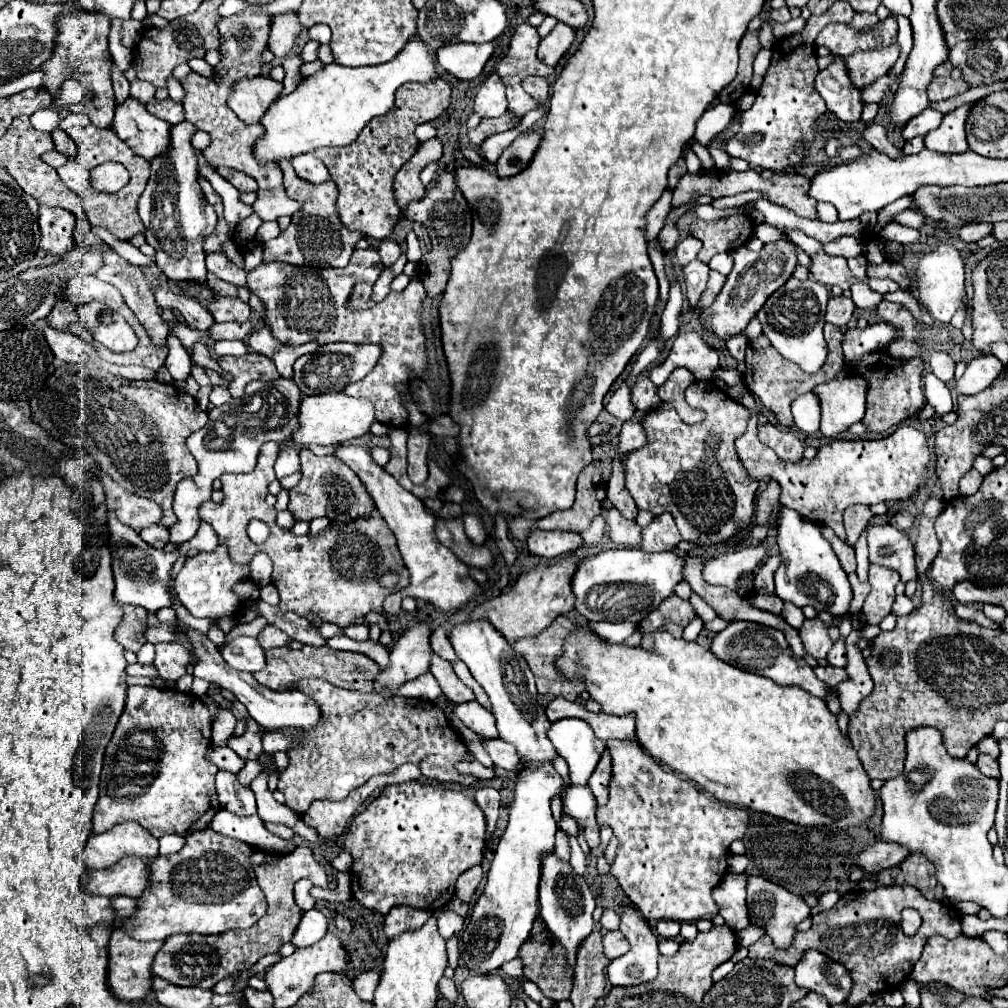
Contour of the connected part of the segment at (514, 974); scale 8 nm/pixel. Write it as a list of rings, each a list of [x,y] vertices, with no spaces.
[[[519,956],[513,958],[513,960],[509,960],[507,964],[501,966],[501,972],[507,974],[507,976],[511,976],[511,978],[519,978],[523,974],[523,960]]]

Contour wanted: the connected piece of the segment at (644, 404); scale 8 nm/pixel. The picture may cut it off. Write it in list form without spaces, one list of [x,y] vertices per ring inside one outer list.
[[[639,374],[635,386],[631,388],[631,402],[637,410],[651,410],[661,404],[661,398],[657,396],[657,386],[651,384],[647,374]]]

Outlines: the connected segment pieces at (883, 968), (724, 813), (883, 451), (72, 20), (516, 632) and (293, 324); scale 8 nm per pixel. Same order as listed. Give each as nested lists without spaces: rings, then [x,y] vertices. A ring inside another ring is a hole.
[[[903,884],[903,886],[881,886],[881,888],[871,890],[871,892],[853,890],[851,894],[843,894],[839,898],[839,902],[831,910],[823,910],[823,912],[813,916],[813,926],[807,932],[797,932],[795,934],[795,944],[787,952],[779,952],[771,944],[771,940],[767,940],[767,936],[761,936],[755,944],[749,946],[749,958],[769,958],[769,960],[775,960],[779,964],[787,964],[787,966],[795,968],[795,964],[803,958],[803,954],[807,950],[823,952],[825,956],[829,956],[835,962],[841,962],[849,970],[849,974],[853,978],[853,994],[851,994],[851,998],[847,1002],[849,1004],[859,1004],[859,1002],[863,1002],[867,998],[867,994],[889,992],[893,988],[899,988],[901,982],[911,972],[909,964],[919,960],[927,938],[933,936],[933,934],[941,934],[945,938],[955,938],[955,936],[961,934],[961,914],[957,912],[955,906],[945,904],[945,902],[937,902],[937,900],[927,900],[915,886],[909,886],[909,884]],[[907,906],[919,910],[919,914],[923,918],[923,924],[921,924],[919,932],[915,936],[909,936],[909,938],[903,934],[903,930],[899,926],[901,910],[907,908]]]
[[[607,740],[605,746],[613,760],[613,772],[609,784],[609,802],[597,808],[597,824],[611,826],[619,840],[611,874],[647,920],[661,920],[657,922],[657,932],[661,938],[677,938],[681,924],[675,924],[673,920],[697,922],[703,916],[719,914],[719,906],[711,894],[727,874],[729,846],[733,840],[745,836],[749,816],[745,808],[719,802],[713,796],[697,790],[691,782],[681,780],[677,774],[665,772],[635,740]]]
[[[749,410],[749,424],[741,438],[735,440],[737,456],[749,478],[761,480],[765,476],[777,480],[783,488],[783,506],[797,510],[811,522],[827,524],[845,542],[843,510],[851,504],[877,504],[889,500],[907,500],[929,478],[929,444],[921,426],[901,424],[891,436],[873,440],[833,440],[819,448],[813,460],[787,462],[781,460],[767,444],[757,438],[757,412]]]
[[[84,10],[77,14],[66,14],[59,22],[59,44],[55,48],[55,56],[51,56],[51,60],[47,60],[47,64],[43,64],[41,68],[47,74],[43,88],[51,94],[57,92],[59,84],[67,76],[81,80],[87,88],[93,90],[93,98],[89,102],[71,106],[69,110],[89,114],[91,122],[99,128],[111,128],[113,114],[115,114],[115,100],[113,100],[113,86],[111,86],[111,60],[107,56],[107,36],[109,36],[109,24],[107,20],[103,20],[103,16],[95,16]]]
[[[573,554],[553,566],[529,568],[517,578],[517,582],[513,584],[509,592],[501,592],[499,596],[475,606],[475,616],[487,616],[487,620],[491,620],[495,628],[499,628],[499,632],[503,632],[503,636],[507,636],[507,640],[513,640],[513,642],[517,642],[519,638],[537,636],[557,616],[567,614],[575,608],[575,594],[571,588],[571,580],[583,558],[585,556],[581,554]]]
[[[355,250],[351,262],[343,270],[333,268],[309,268],[309,266],[293,266],[281,262],[261,262],[255,270],[247,272],[249,290],[255,292],[265,308],[267,322],[271,326],[273,336],[283,344],[305,344],[317,342],[319,346],[329,342],[371,342],[383,348],[379,362],[361,382],[355,382],[353,388],[345,388],[349,396],[363,396],[375,404],[375,416],[381,424],[407,428],[409,414],[405,408],[403,394],[395,388],[395,384],[409,384],[421,374],[427,374],[427,348],[425,348],[425,332],[421,324],[421,304],[427,296],[423,282],[413,278],[409,286],[401,292],[389,292],[384,300],[369,310],[353,310],[347,306],[351,300],[353,288],[357,286],[357,278],[377,278],[381,270],[379,252]]]

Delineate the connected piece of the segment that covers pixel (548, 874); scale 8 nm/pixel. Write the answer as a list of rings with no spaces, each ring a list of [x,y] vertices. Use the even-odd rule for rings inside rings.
[[[547,856],[543,860],[543,876],[539,884],[539,902],[541,902],[541,918],[547,924],[547,930],[557,938],[557,942],[565,950],[565,968],[575,970],[577,952],[581,942],[593,932],[593,910],[595,910],[595,896],[585,882],[585,878],[577,876],[569,864],[563,864],[557,856]]]

